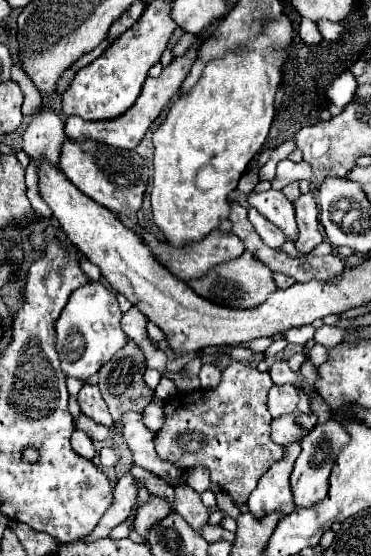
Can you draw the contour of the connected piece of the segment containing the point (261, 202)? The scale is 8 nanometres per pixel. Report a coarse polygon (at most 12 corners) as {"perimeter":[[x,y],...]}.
{"perimeter":[[281,190],[251,192],[248,202],[297,238],[295,210]]}

